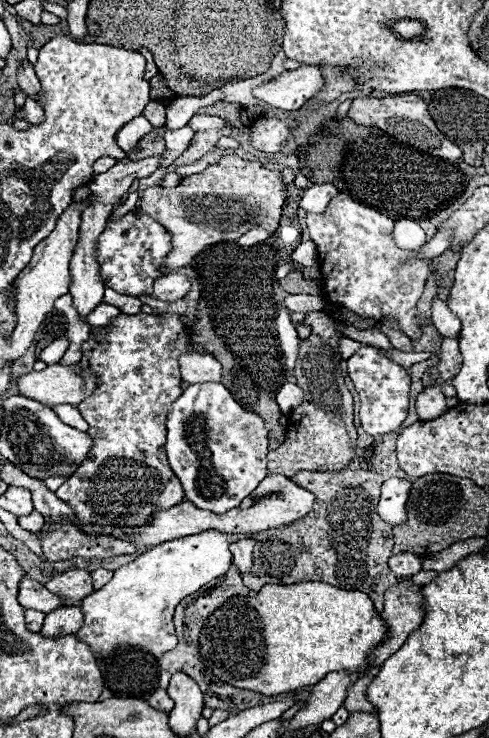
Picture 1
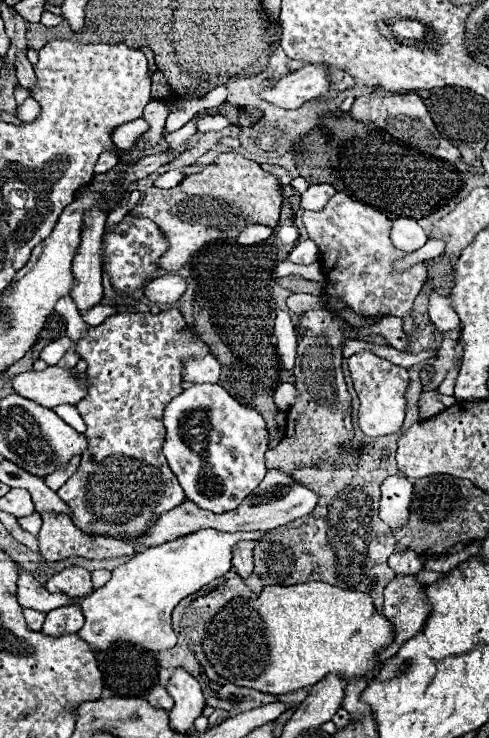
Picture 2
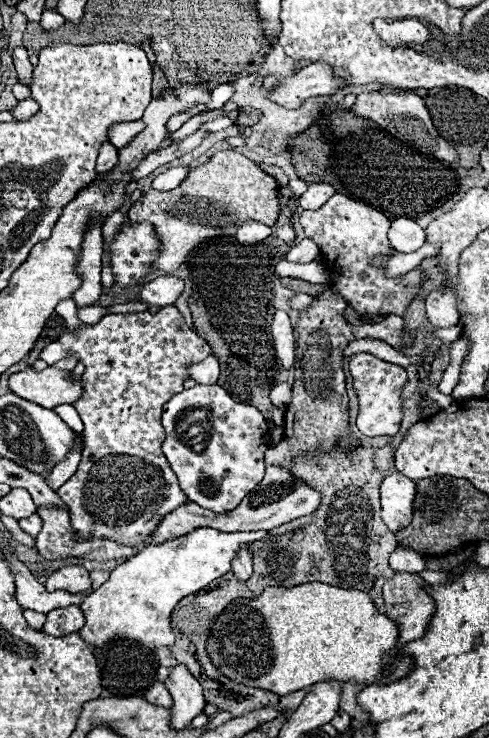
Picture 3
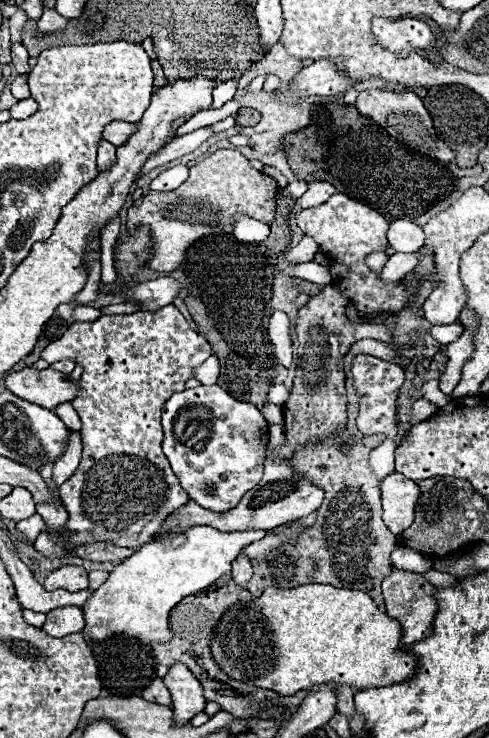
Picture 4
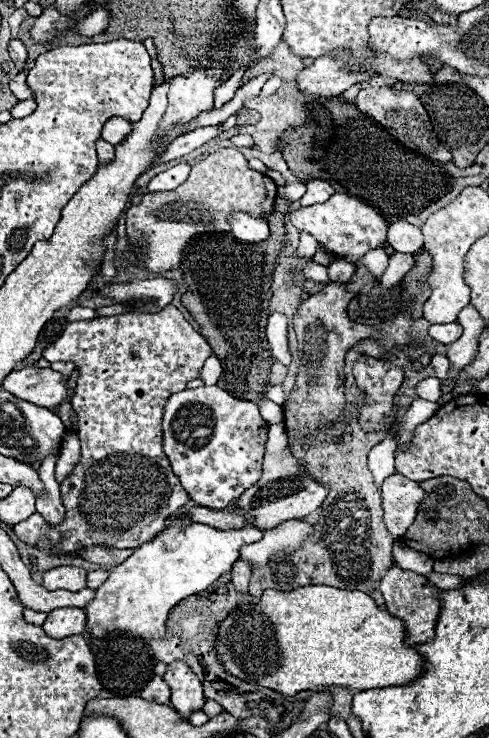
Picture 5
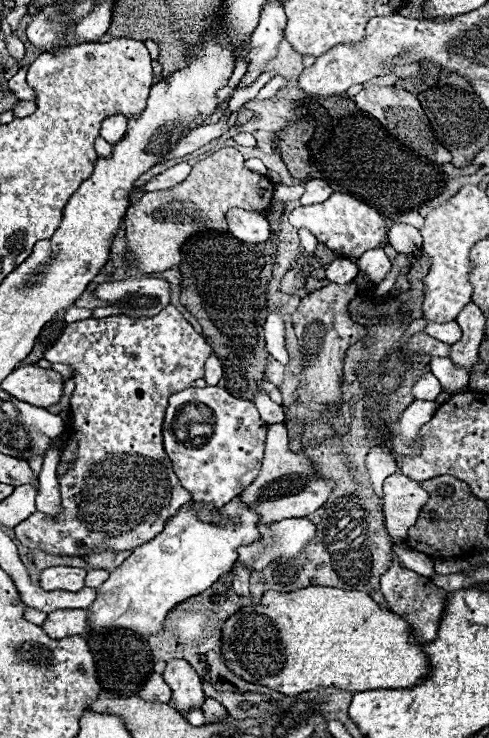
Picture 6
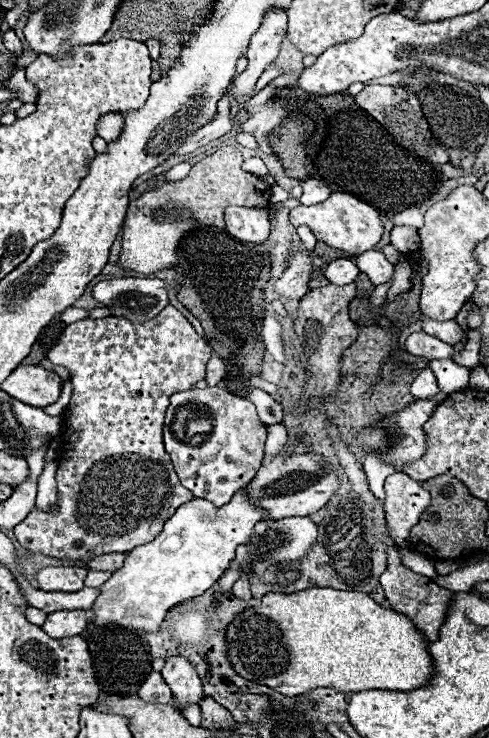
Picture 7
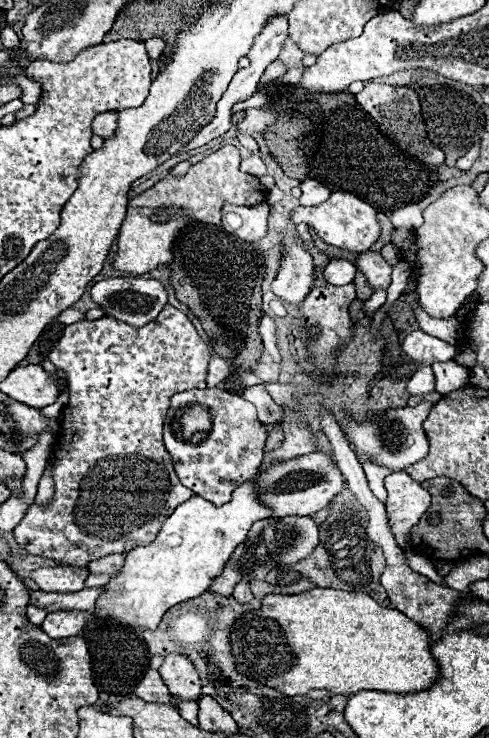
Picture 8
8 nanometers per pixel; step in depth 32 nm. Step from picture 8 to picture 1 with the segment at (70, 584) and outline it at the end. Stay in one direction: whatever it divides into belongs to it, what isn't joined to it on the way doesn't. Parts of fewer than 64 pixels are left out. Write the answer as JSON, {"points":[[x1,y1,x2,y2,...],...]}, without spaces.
{"points":[[74,568,74,570,66,570,58,576,54,576,46,588,52,592,52,594,58,594,64,598,64,604,72,606,72,604,80,604,80,600,84,596,88,596,88,592,92,592,92,578,90,578,90,572,88,570,80,570,80,568]]}

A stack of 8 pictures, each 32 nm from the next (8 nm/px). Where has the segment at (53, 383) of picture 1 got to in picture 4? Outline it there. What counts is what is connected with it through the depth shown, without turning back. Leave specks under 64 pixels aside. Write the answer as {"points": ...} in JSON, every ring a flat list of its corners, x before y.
{"points":[[24,368,6,376,6,390,32,404,56,408,58,404,72,402,76,398,78,384,72,384,66,374,52,368]]}

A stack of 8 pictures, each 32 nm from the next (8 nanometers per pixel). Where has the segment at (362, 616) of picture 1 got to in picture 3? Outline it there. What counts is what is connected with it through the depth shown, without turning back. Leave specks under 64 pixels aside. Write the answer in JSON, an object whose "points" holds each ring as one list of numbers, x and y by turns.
{"points":[[308,582,294,588,266,586,254,600,234,600,210,630,208,656,230,680,288,696,324,680,372,686,408,676,414,660,390,654,396,640,396,622,380,614,368,594]]}

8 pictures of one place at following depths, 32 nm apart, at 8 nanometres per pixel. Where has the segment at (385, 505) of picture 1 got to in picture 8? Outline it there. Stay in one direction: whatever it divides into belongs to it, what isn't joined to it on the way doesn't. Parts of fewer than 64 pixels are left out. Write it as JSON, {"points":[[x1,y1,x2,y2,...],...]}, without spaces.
{"points":[[392,472,384,478,384,486,388,490,386,512,392,534,396,542,406,548,412,524,416,524,420,516,430,508,430,494,406,472]]}

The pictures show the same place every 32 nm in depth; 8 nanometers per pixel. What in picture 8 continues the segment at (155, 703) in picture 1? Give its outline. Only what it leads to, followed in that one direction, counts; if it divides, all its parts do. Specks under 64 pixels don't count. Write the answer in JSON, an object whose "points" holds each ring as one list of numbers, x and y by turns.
{"points":[[150,668,134,688,134,696,146,702,170,702,170,692,162,682,158,670,150,670]]}

